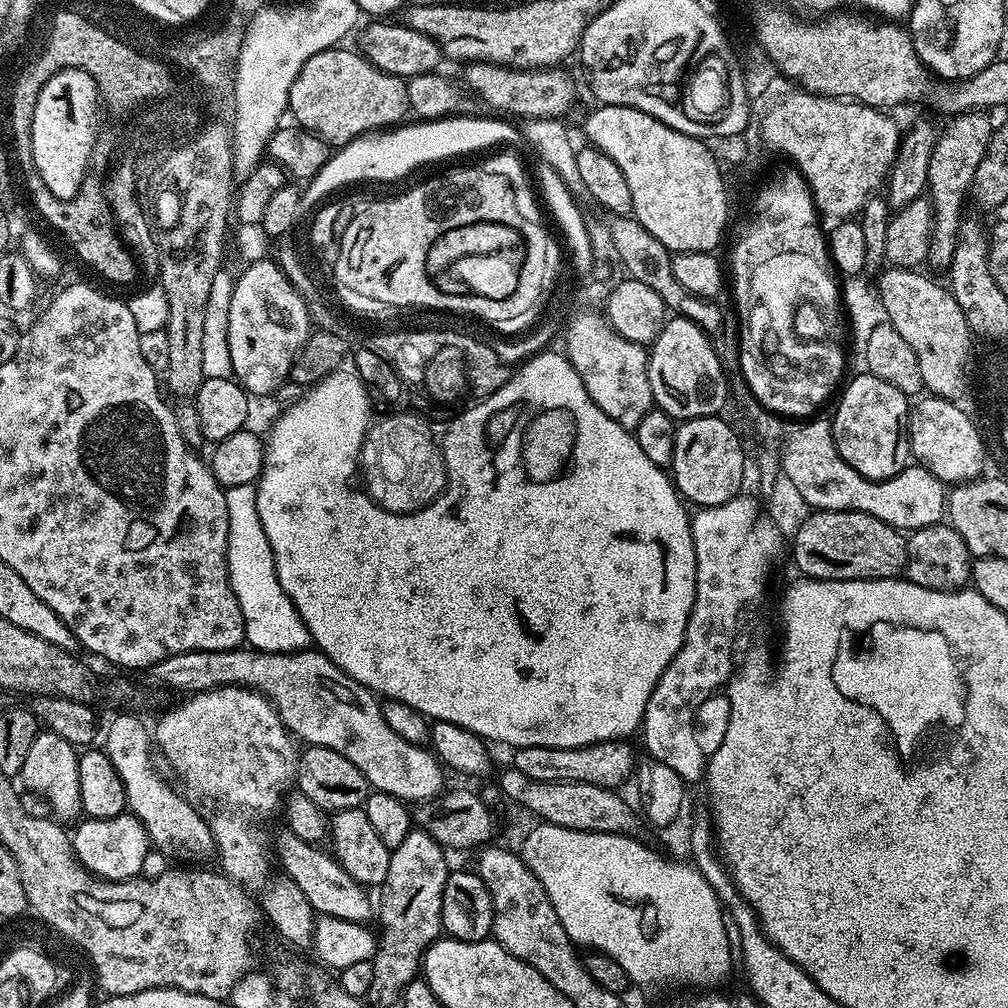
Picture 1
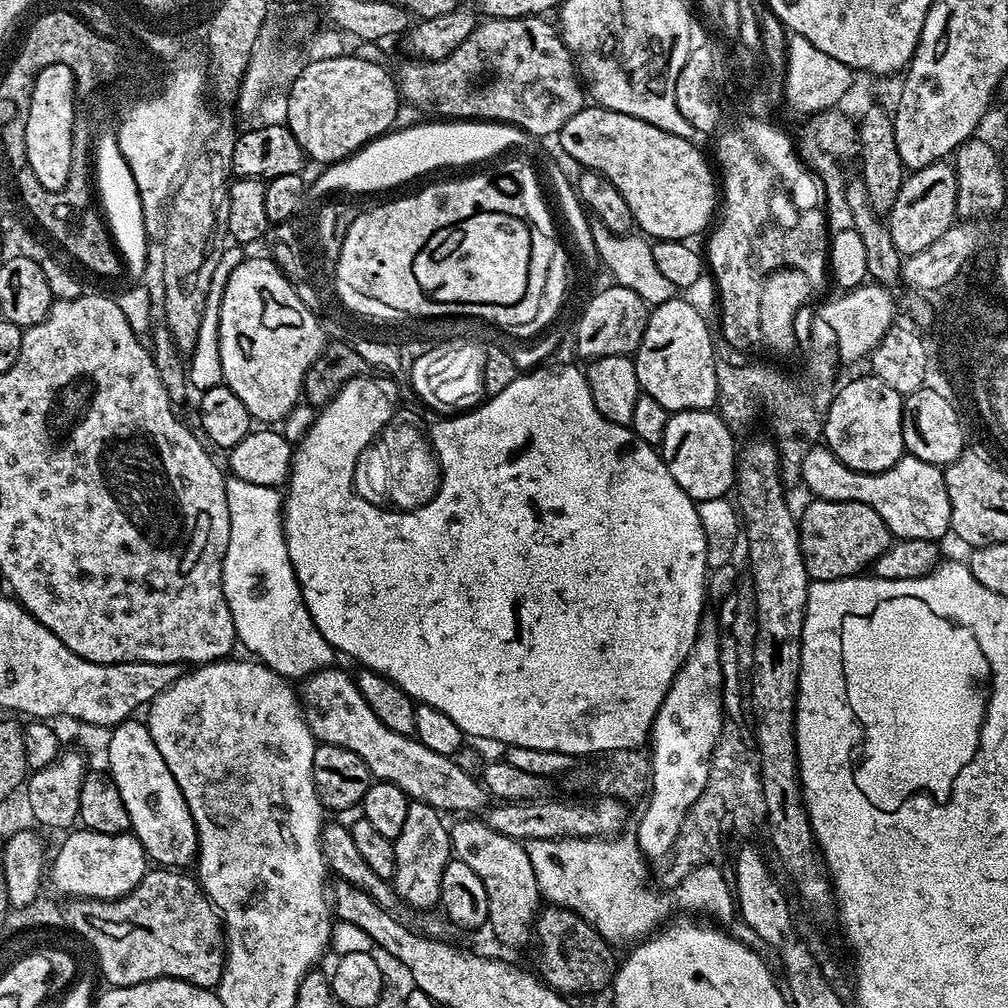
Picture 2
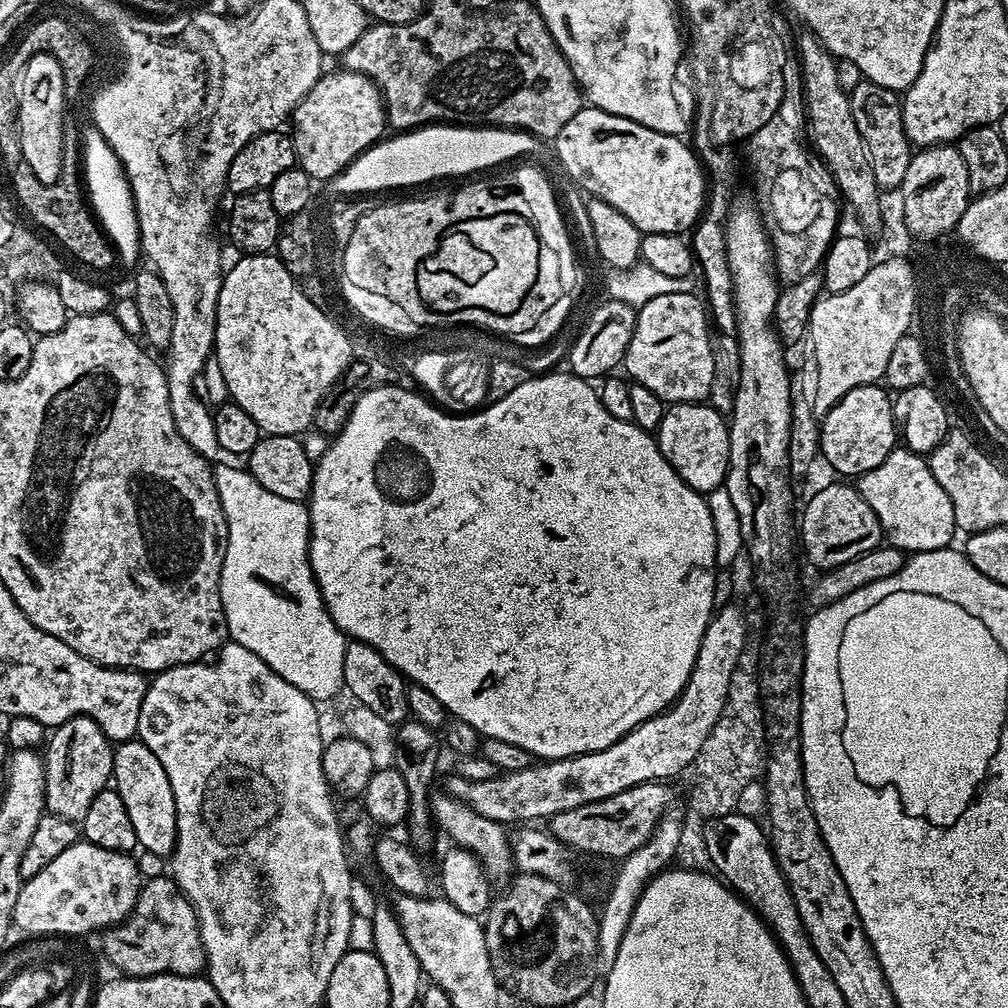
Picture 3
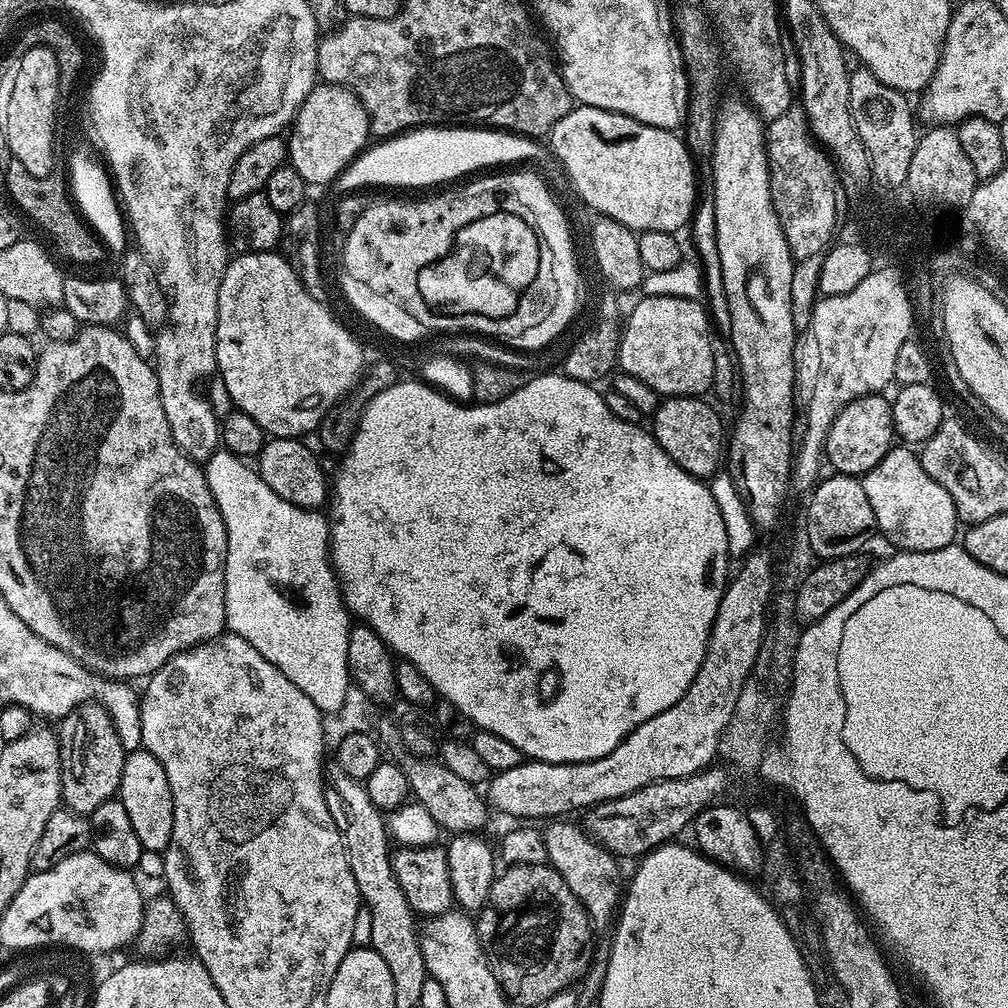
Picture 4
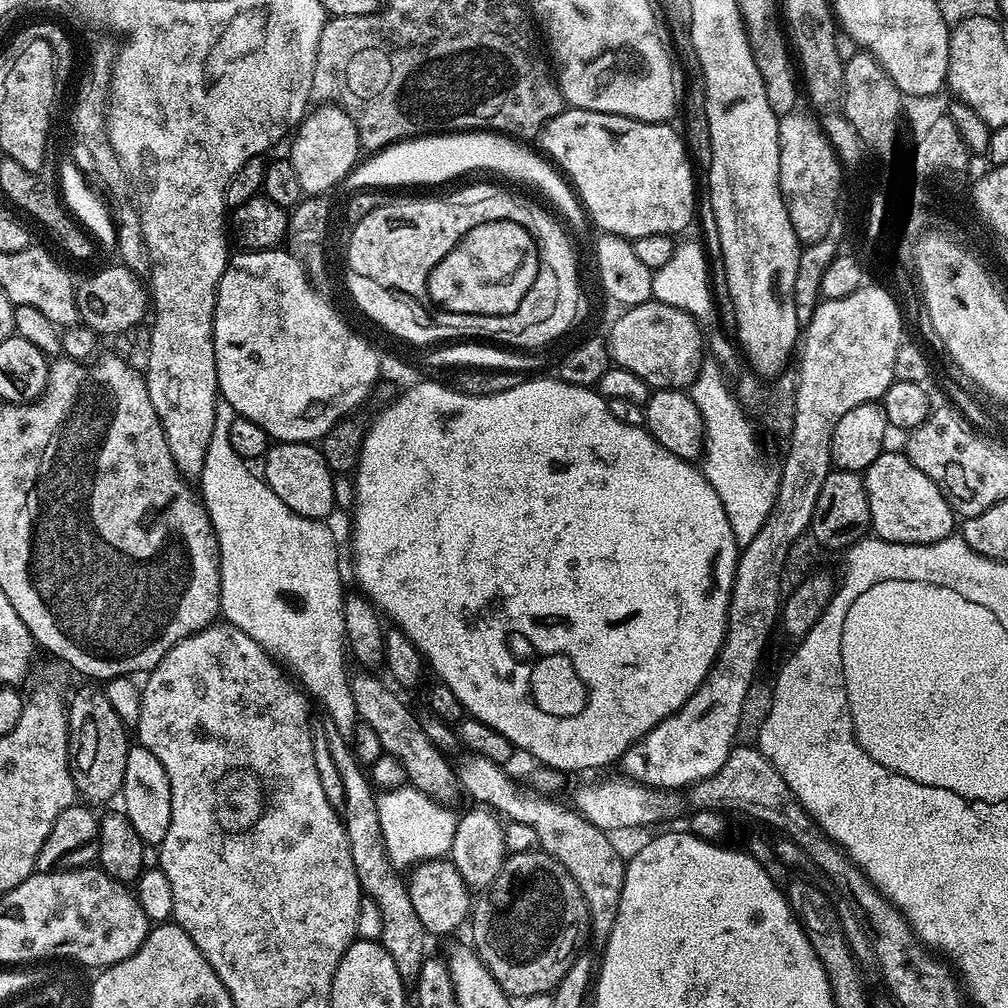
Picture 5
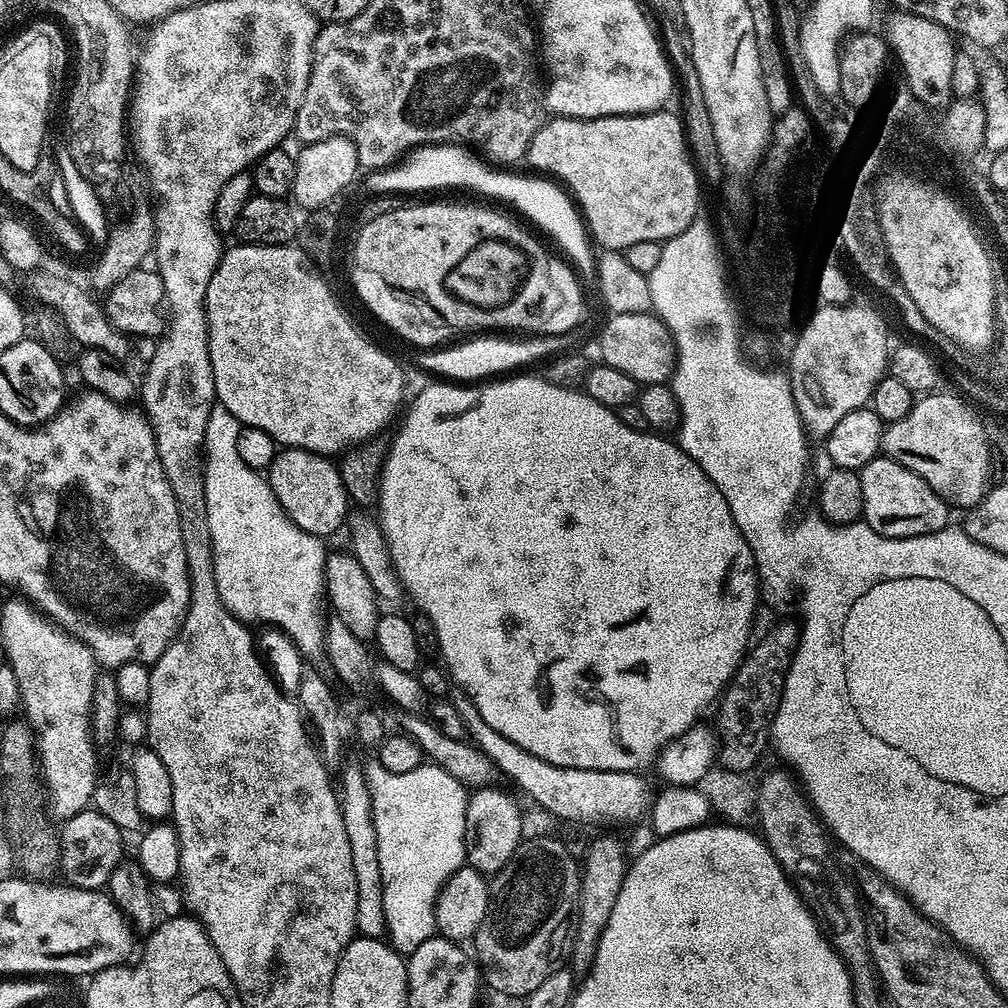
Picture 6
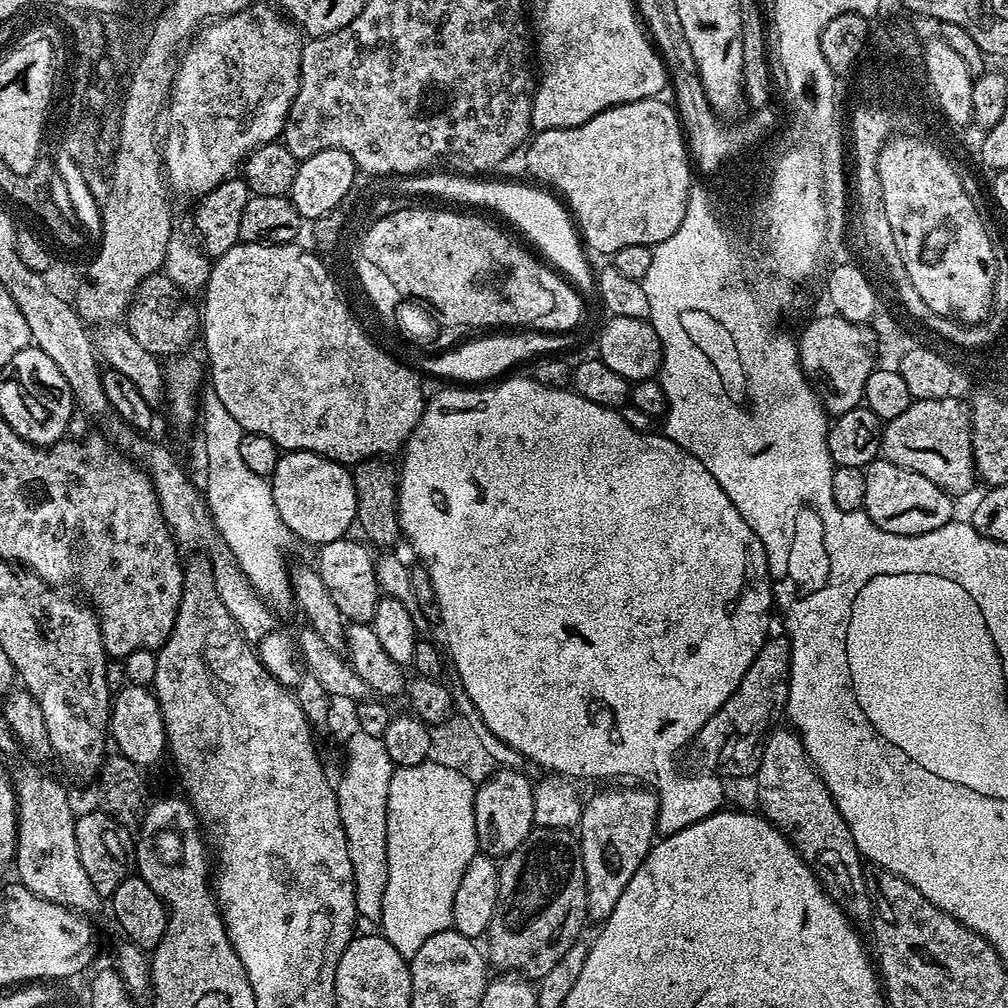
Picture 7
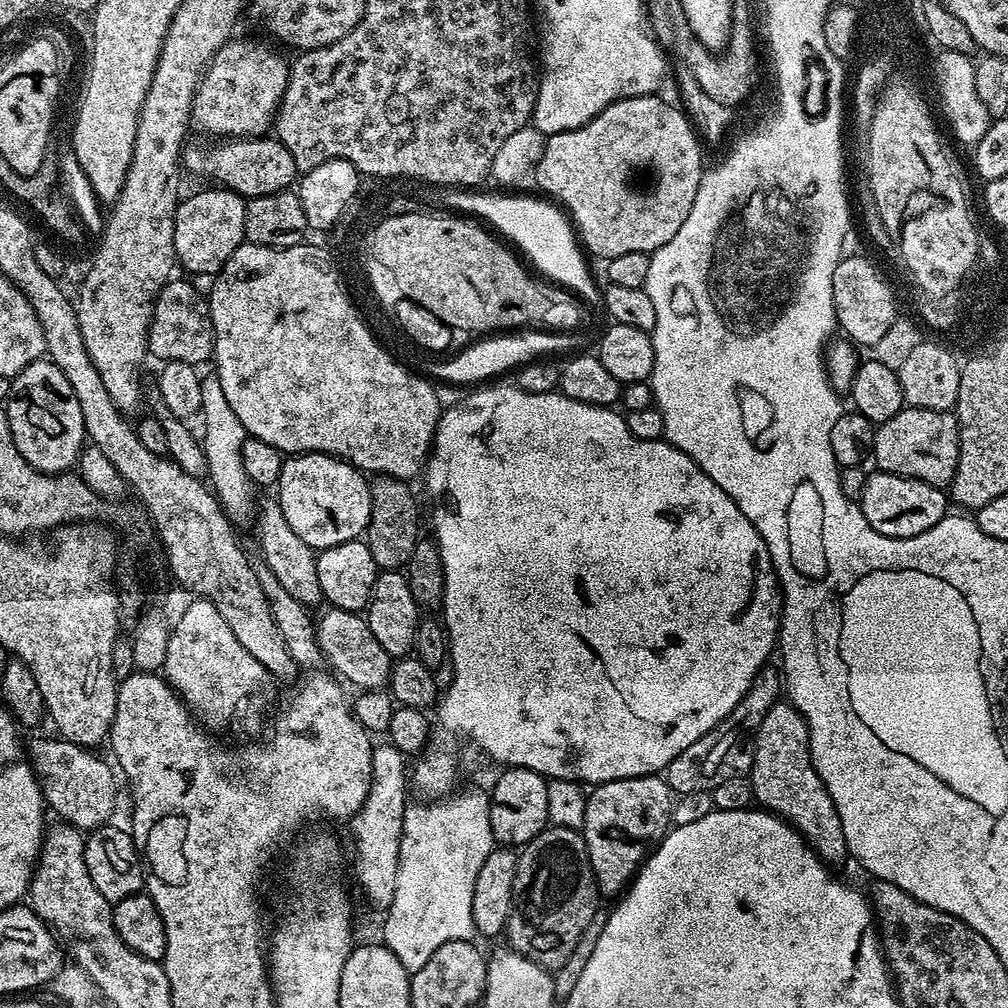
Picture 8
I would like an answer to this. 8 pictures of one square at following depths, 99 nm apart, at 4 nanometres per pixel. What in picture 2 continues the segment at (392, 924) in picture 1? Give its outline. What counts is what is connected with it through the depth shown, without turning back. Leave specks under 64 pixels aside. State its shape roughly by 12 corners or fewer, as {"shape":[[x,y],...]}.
{"shape":[[409,801],[392,885],[411,909],[440,903],[445,817]]}

